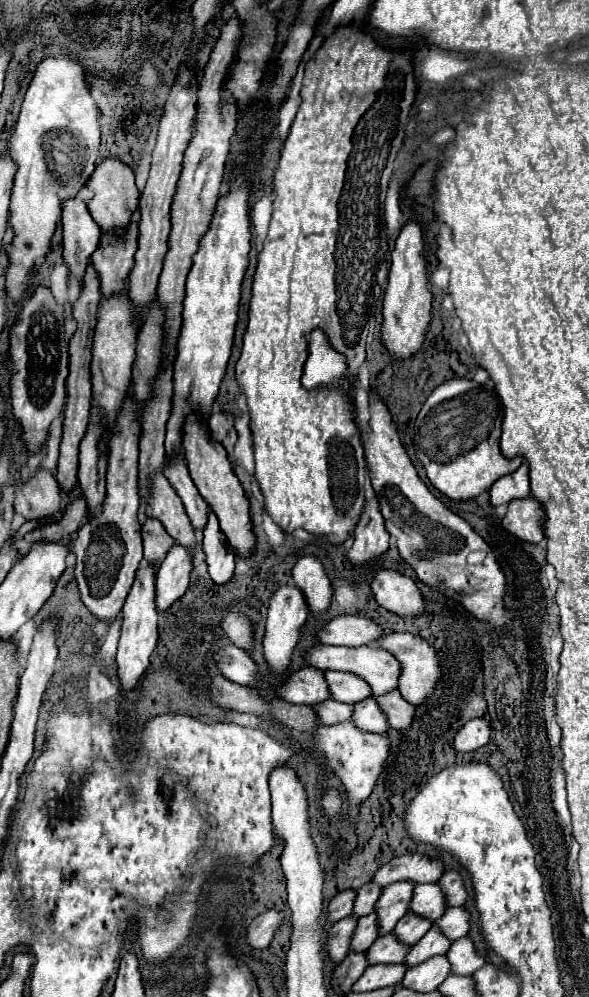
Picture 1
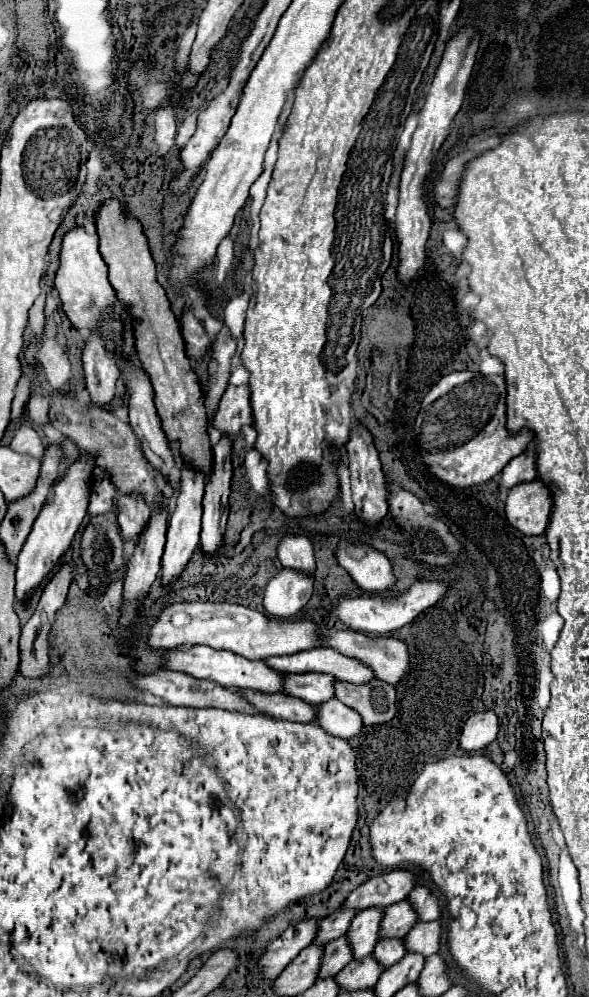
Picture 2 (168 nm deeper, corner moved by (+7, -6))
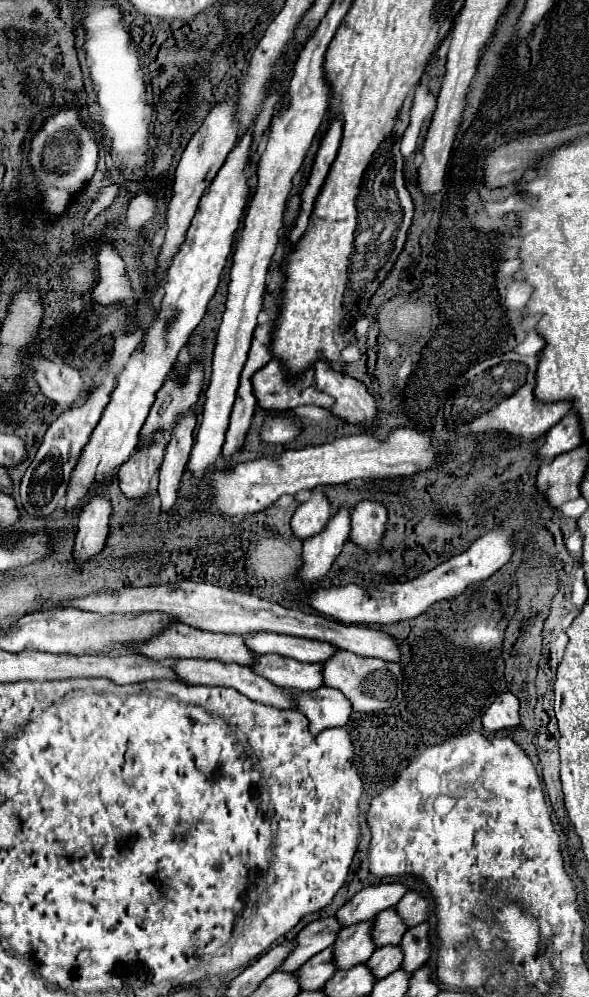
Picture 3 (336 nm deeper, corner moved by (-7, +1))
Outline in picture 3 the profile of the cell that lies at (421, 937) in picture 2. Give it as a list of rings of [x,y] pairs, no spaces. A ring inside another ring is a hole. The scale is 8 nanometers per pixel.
[[[420,923],[416,927],[410,927],[406,931],[406,935],[400,941],[402,949],[404,949],[404,963],[402,969],[406,971],[416,971],[420,969],[430,953],[432,953],[432,943],[430,943],[430,923]]]

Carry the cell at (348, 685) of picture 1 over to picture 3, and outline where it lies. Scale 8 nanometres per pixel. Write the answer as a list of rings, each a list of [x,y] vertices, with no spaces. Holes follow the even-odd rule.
[[[260,655],[252,671],[288,691],[316,691],[318,687],[324,687],[320,663],[310,665],[280,655]]]

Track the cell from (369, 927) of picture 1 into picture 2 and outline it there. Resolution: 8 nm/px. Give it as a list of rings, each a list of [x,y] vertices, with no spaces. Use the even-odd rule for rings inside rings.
[[[346,936],[326,944],[324,948],[324,954],[322,954],[322,966],[318,970],[318,978],[330,978],[330,976],[336,976],[348,962],[352,962],[352,956],[350,956],[350,946],[346,942]]]

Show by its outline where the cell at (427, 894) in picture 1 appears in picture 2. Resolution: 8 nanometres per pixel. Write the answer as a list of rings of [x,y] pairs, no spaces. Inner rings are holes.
[[[406,900],[396,902],[384,910],[378,938],[404,938],[408,930],[416,924],[416,914]]]

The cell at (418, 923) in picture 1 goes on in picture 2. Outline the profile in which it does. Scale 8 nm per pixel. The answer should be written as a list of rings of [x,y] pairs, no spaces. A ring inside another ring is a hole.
[[[384,938],[384,940],[378,940],[372,956],[378,964],[382,964],[384,968],[390,968],[400,958],[406,956],[406,948],[402,946],[400,938]]]

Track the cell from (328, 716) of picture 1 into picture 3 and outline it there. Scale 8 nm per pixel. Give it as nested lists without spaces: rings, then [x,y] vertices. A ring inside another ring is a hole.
[[[176,659],[174,661],[174,671],[190,685],[214,685],[214,687],[232,687],[238,693],[246,695],[252,701],[276,707],[276,709],[298,709],[294,697],[264,679],[262,675],[256,675],[250,667],[240,667],[236,663],[220,663],[220,661],[206,661],[206,659]]]

